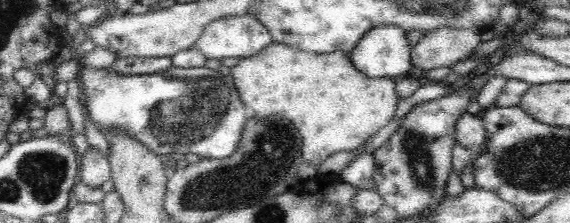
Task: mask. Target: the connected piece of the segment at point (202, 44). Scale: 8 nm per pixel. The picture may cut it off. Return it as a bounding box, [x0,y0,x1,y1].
[194,16,273,59]

